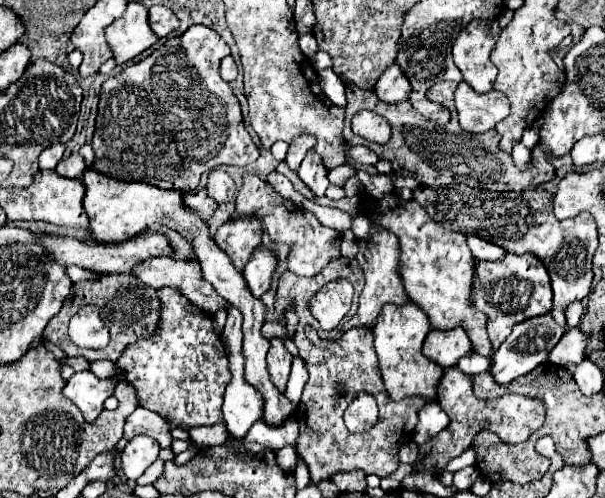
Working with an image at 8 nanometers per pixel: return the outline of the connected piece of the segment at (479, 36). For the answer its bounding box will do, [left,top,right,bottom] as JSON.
[453,21,501,93]

